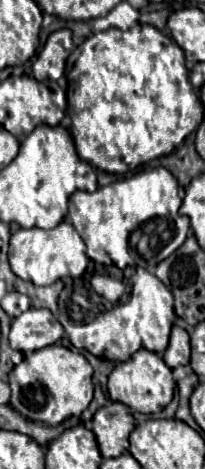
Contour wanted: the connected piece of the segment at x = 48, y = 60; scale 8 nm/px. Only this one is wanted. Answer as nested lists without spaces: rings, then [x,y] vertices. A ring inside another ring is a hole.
[[[60,29],[60,31],[54,31],[44,49],[38,53],[34,65],[32,65],[32,71],[34,71],[34,77],[38,81],[46,81],[46,79],[52,79],[52,81],[58,81],[62,75],[64,75],[64,69],[66,69],[66,59],[72,51],[72,31],[70,29]]]

